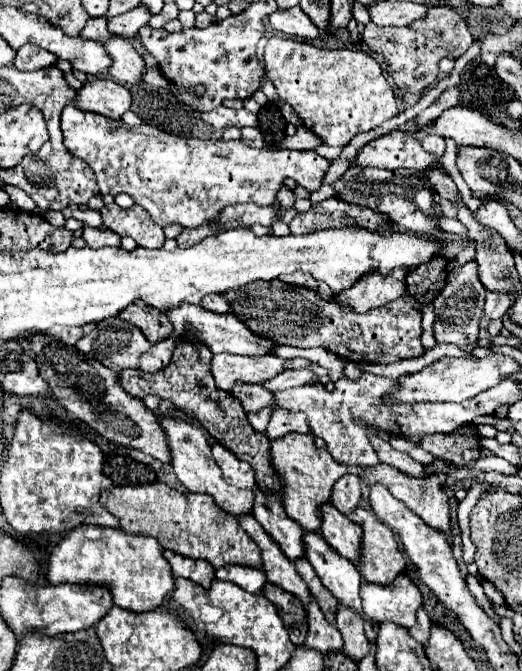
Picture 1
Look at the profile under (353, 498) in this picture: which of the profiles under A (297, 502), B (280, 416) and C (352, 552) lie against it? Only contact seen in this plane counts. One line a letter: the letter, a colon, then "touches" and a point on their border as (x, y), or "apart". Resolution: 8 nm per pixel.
A: touches (335, 482)
B: apart
C: touches (338, 509)

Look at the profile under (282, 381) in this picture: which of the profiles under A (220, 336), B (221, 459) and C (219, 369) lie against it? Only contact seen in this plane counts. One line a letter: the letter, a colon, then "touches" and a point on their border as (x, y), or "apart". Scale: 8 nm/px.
A: apart
B: apart
C: touches (273, 378)

